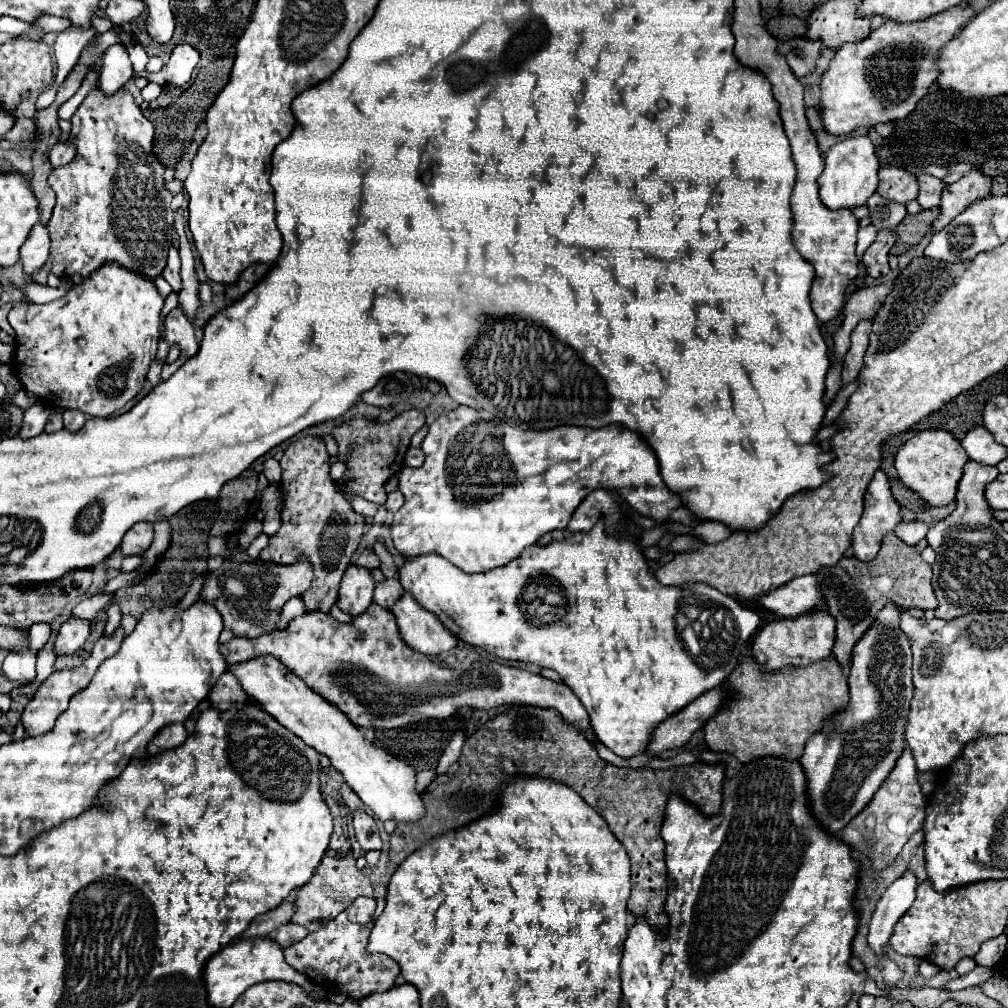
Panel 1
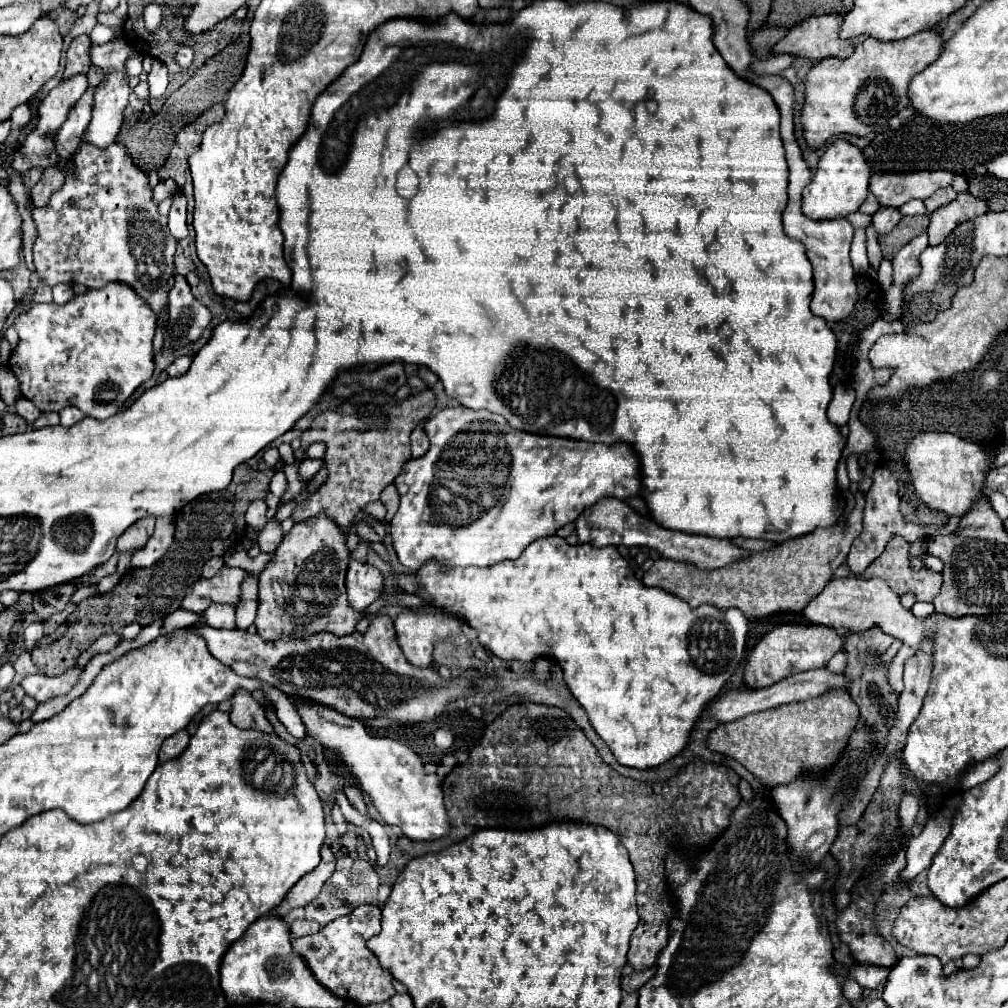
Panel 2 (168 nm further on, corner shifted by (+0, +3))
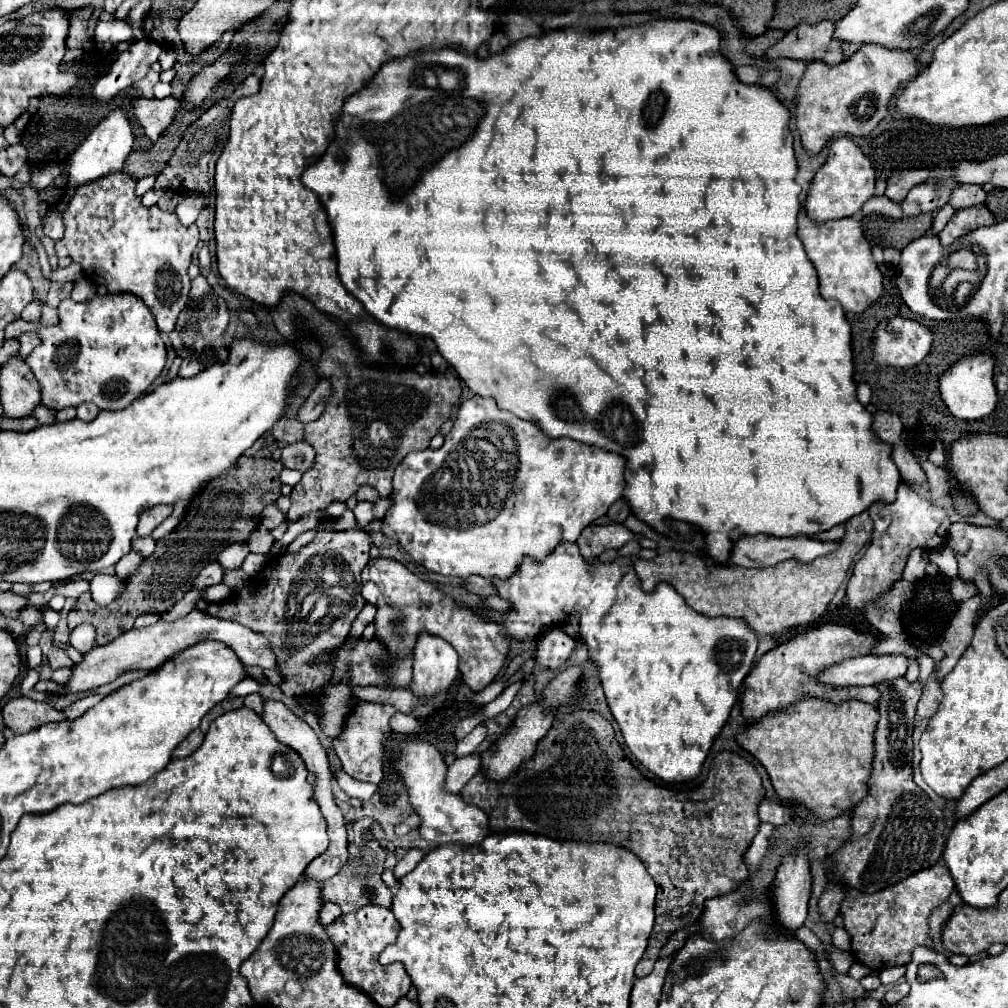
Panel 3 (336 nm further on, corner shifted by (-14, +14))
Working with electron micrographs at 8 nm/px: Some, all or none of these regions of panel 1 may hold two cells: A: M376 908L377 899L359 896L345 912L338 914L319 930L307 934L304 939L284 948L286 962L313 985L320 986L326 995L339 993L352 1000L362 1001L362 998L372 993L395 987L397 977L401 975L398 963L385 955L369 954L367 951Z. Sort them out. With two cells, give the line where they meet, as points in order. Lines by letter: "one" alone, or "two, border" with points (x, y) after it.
A: one

